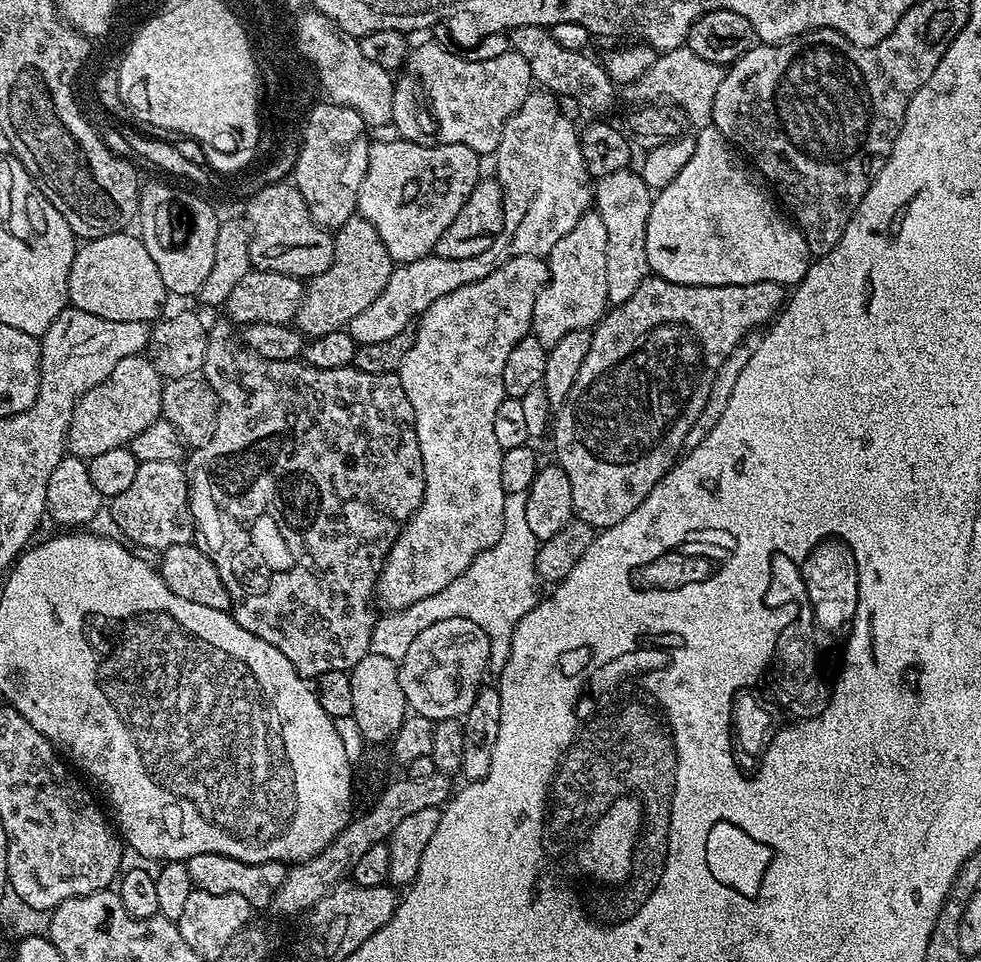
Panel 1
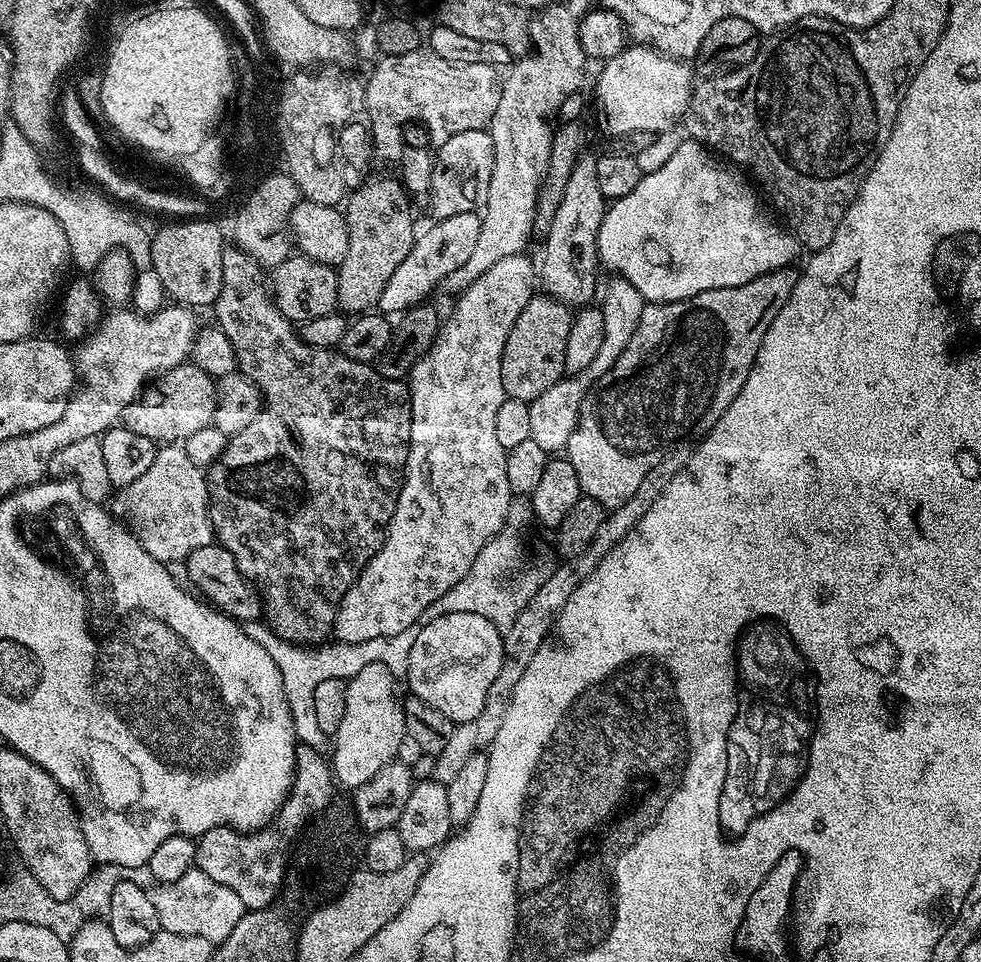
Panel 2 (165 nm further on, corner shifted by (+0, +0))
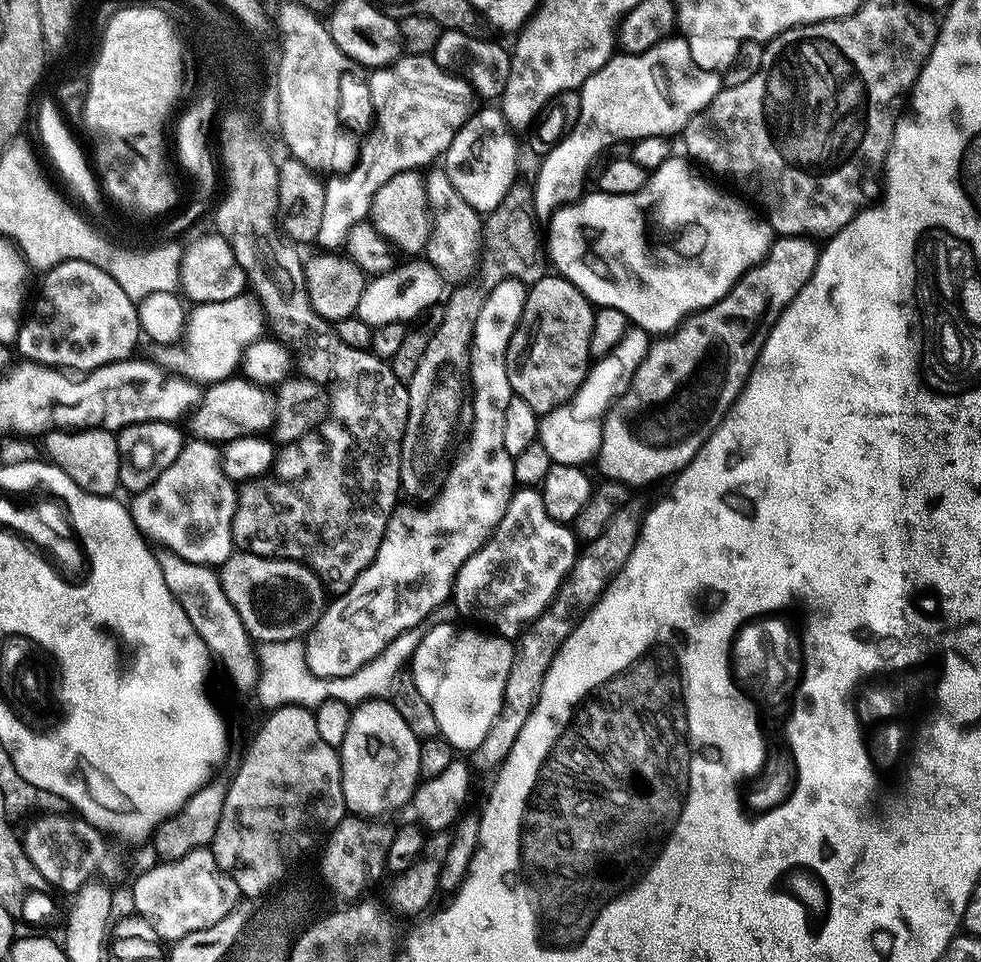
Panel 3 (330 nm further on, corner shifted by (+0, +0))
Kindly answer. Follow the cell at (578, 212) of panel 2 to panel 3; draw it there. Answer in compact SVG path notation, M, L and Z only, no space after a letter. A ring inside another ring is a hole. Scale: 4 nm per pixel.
M661 38L657 44L644 52L616 54L609 58L590 78L586 78L578 89L580 95L580 113L575 113L574 123L565 131L562 139L547 149L544 161L540 164L540 173L534 183L534 200L537 204L569 206L585 195L584 179L592 168L592 163L603 154L604 148L616 144L619 140L635 142L647 136L675 137L683 133L686 122L695 112L706 108L722 87L722 80L715 72L702 70L694 58L690 58L690 46L683 38Z

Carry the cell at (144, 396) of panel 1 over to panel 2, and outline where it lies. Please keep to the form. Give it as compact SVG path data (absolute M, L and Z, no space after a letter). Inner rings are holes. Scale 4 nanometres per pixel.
M179 364L163 378L149 383L140 393L137 403L123 409L123 427L168 446L186 441L190 434L198 434L198 430L209 427L215 421L216 385L217 381L207 376L197 364Z

